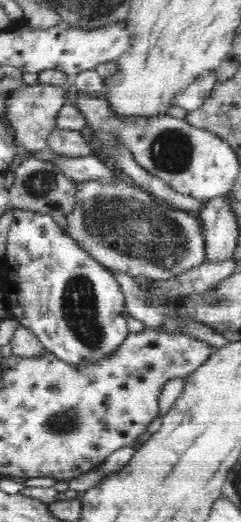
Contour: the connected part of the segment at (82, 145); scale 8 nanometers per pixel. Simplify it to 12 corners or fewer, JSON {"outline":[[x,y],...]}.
{"outline":[[56,129],[48,148],[58,155],[94,154],[83,131]]}

